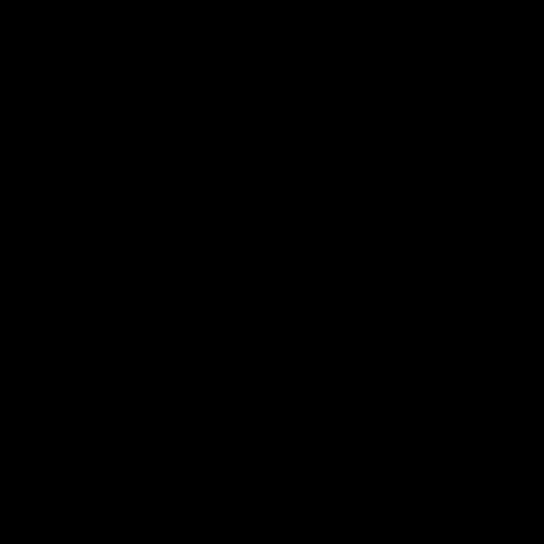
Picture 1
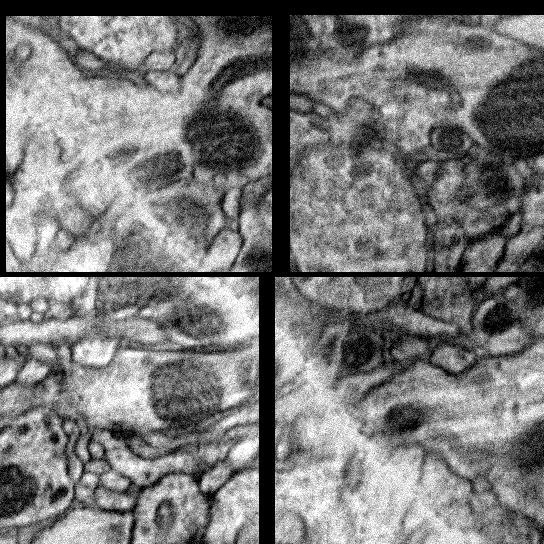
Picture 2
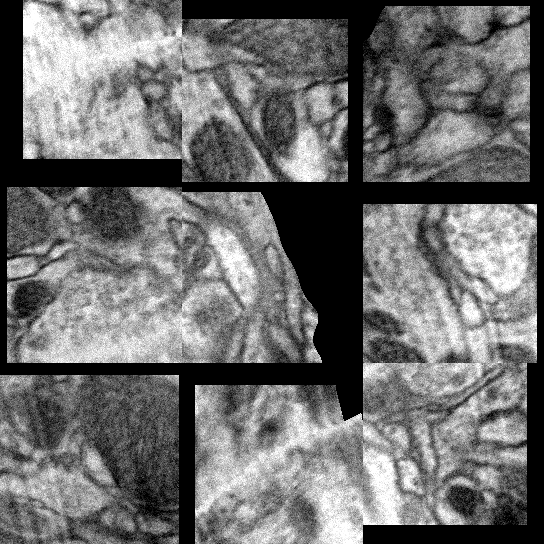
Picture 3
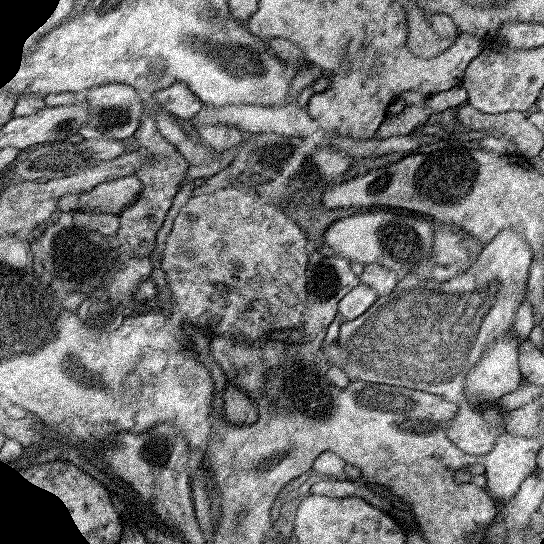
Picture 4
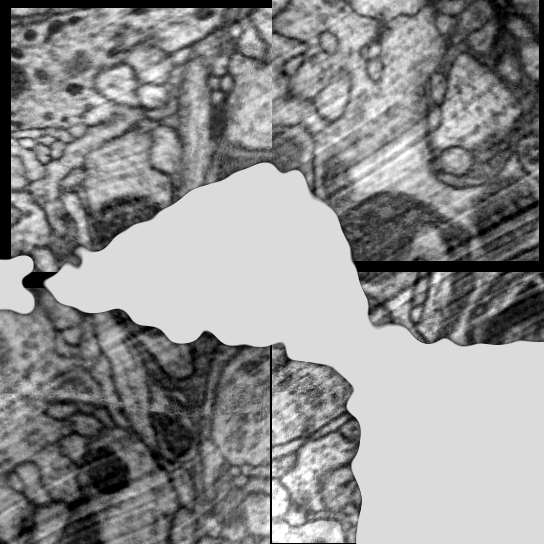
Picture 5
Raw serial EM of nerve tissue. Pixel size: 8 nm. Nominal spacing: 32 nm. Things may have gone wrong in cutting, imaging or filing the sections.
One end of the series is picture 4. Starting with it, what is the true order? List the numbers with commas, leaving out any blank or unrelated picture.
4, 3, 2, 5

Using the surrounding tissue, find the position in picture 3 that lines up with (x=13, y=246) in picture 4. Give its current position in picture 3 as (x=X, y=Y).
(x=94, y=468)

